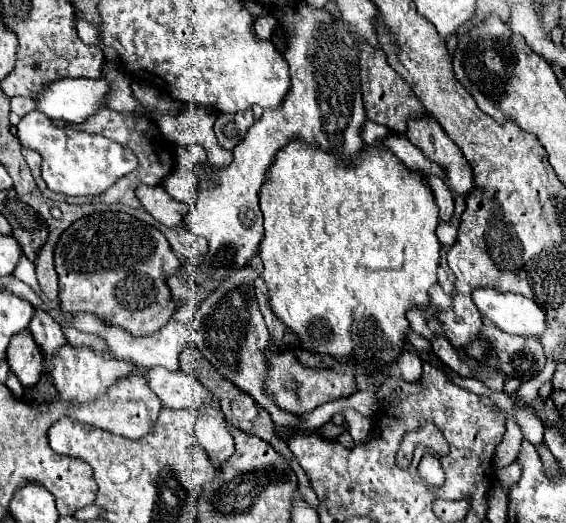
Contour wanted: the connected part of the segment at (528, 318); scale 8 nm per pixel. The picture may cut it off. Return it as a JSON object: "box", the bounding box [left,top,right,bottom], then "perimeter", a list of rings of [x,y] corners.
{"box":[474,288,546,336],"perimeter":[[[478,288],[474,290],[474,302],[480,308],[480,312],[492,320],[500,330],[506,330],[508,334],[518,334],[518,336],[540,336],[546,330],[546,314],[542,308],[520,294],[510,294],[510,292],[498,292],[494,288]]]}

